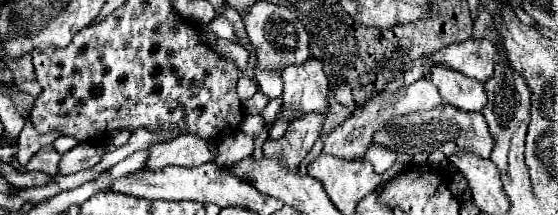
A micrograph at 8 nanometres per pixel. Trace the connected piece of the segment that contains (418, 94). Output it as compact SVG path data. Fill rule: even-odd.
M418 80L414 84L410 84L404 90L382 90L380 94L376 94L370 104L366 104L364 108L356 108L354 114L344 120L340 126L336 126L326 138L324 138L324 154L330 156L338 156L342 160L360 160L364 158L366 150L372 146L372 136L376 130L382 130L386 126L386 122L390 122L396 116L406 116L406 114L414 114L414 112L426 112L432 110L436 106L442 104L442 98L438 94L438 90L434 88L434 84L430 80Z

